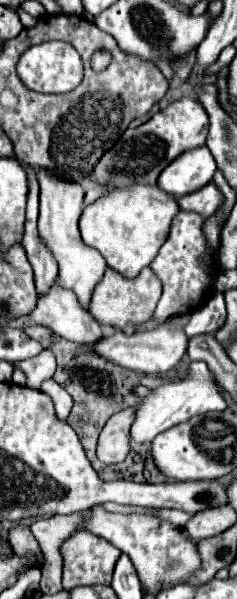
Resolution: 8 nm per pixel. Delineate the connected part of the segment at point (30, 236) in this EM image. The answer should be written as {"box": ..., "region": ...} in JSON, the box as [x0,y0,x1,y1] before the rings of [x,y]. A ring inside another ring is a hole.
{"box":[24,165,58,295],"region":[[[24,165],[26,173],[28,173],[28,181],[30,181],[30,193],[28,193],[28,209],[26,209],[26,231],[24,231],[24,249],[28,255],[28,261],[34,269],[34,281],[36,281],[36,293],[44,295],[56,275],[58,275],[58,265],[54,261],[54,257],[50,255],[50,251],[42,245],[38,231],[36,231],[36,219],[38,219],[38,183],[36,183],[36,175],[34,171],[30,171]]]}

